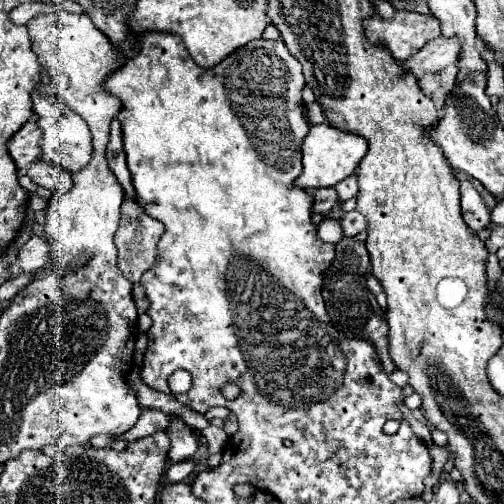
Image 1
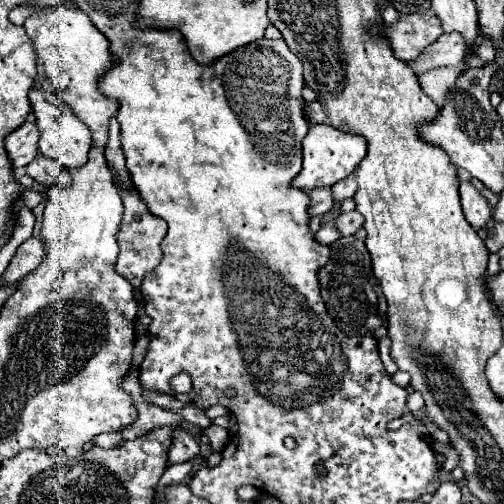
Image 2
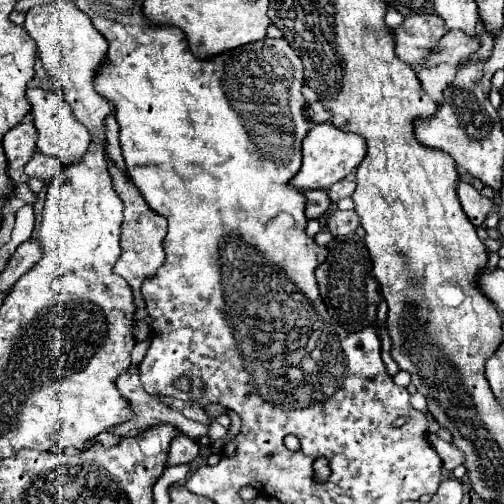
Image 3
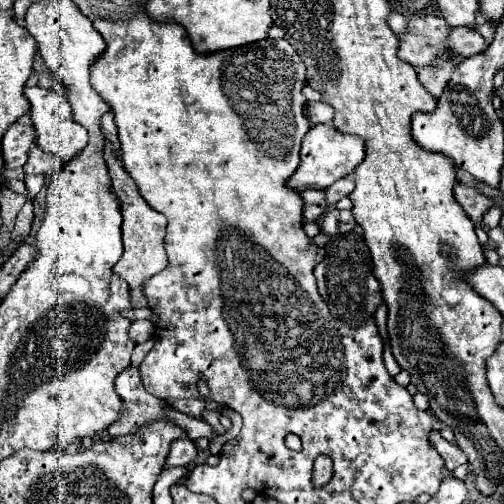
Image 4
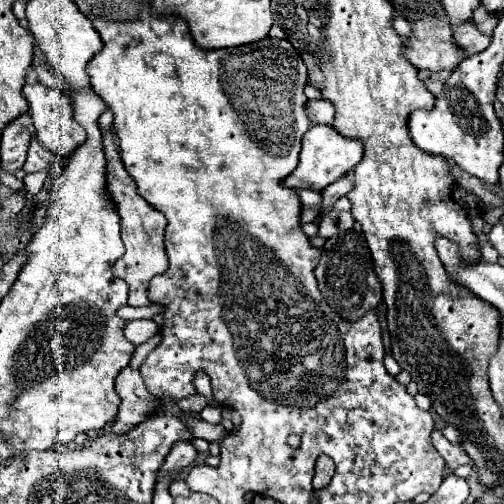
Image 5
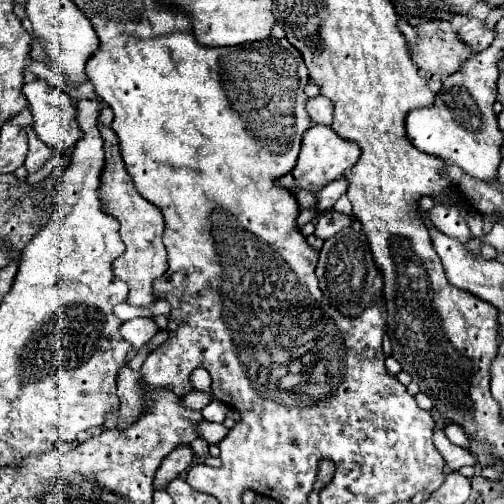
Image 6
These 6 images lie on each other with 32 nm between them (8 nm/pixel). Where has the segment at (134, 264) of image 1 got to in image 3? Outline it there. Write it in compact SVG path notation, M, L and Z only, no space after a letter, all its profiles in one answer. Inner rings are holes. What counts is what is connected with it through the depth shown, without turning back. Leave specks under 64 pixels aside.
M108 160L108 168L110 168L110 176L112 176L112 184L120 196L120 200L124 202L124 222L122 222L122 230L120 230L120 248L122 254L114 266L114 272L120 274L134 292L134 304L138 308L144 308L144 298L140 294L140 286L142 282L156 274L156 270L164 264L164 250L162 250L162 240L166 236L166 220L162 216L156 216L156 212L152 212L148 208L148 204L144 204L144 198L140 196L138 188L132 184L132 180L128 176L124 176L114 162Z

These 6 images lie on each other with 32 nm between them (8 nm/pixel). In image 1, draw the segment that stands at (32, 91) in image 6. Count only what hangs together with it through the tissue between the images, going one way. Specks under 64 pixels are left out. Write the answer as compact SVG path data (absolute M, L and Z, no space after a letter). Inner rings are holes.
M34 92L32 102L34 102L34 112L40 116L38 124L44 132L42 160L58 166L60 170L68 174L82 170L92 158L92 138L90 138L90 132L84 120L76 112L72 112L58 96L46 96L46 94Z

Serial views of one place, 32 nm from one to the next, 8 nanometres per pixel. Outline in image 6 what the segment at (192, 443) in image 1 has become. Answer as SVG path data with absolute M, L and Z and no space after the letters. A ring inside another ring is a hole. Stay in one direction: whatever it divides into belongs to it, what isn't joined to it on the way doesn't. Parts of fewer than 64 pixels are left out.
M180 444L164 458L164 464L156 472L156 488L162 488L172 482L172 478L178 478L190 464L194 462L194 450L188 444Z

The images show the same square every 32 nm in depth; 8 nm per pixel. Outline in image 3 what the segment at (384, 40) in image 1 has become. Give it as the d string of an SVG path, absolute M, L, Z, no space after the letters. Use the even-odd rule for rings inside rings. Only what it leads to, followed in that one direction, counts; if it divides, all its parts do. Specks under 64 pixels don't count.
M414 14L406 16L404 22L392 30L396 56L410 66L420 66L428 56L428 50L438 44L438 40L446 34L444 20L436 14Z

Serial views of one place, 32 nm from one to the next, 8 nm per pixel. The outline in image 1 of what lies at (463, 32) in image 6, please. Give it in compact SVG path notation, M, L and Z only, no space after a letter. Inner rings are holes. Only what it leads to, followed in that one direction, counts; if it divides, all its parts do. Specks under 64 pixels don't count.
M438 36L424 44L416 54L412 54L408 60L402 62L402 66L416 78L420 80L426 74L438 72L450 64L456 64L460 54L460 44L456 40L448 40L444 36Z

